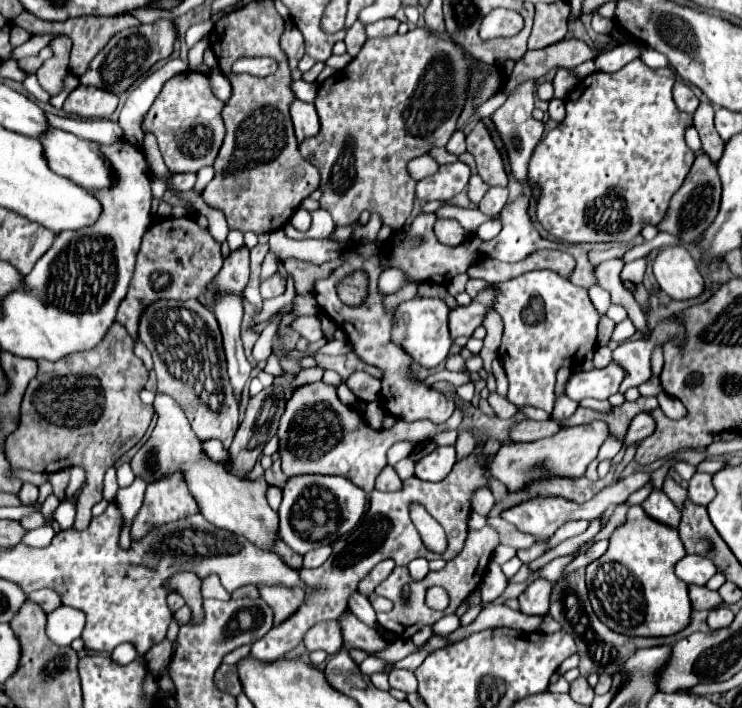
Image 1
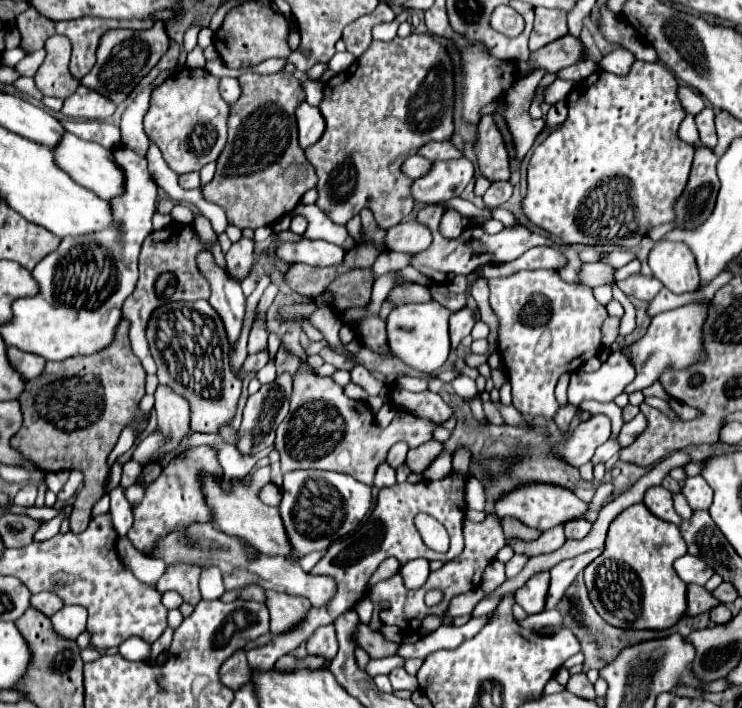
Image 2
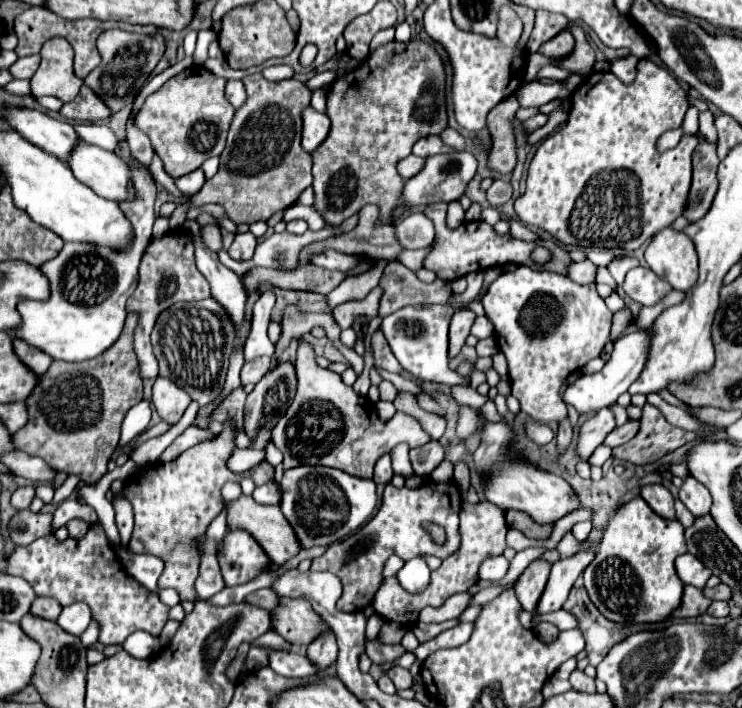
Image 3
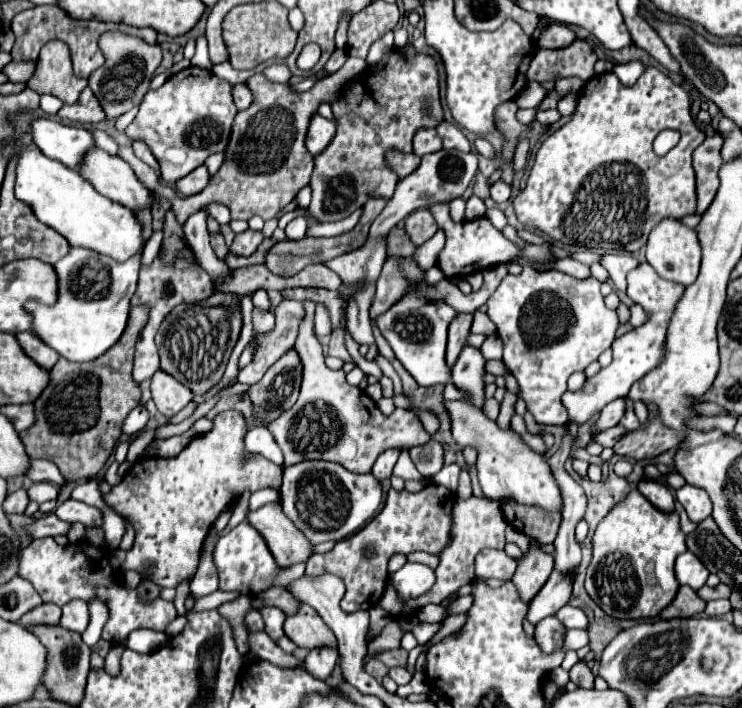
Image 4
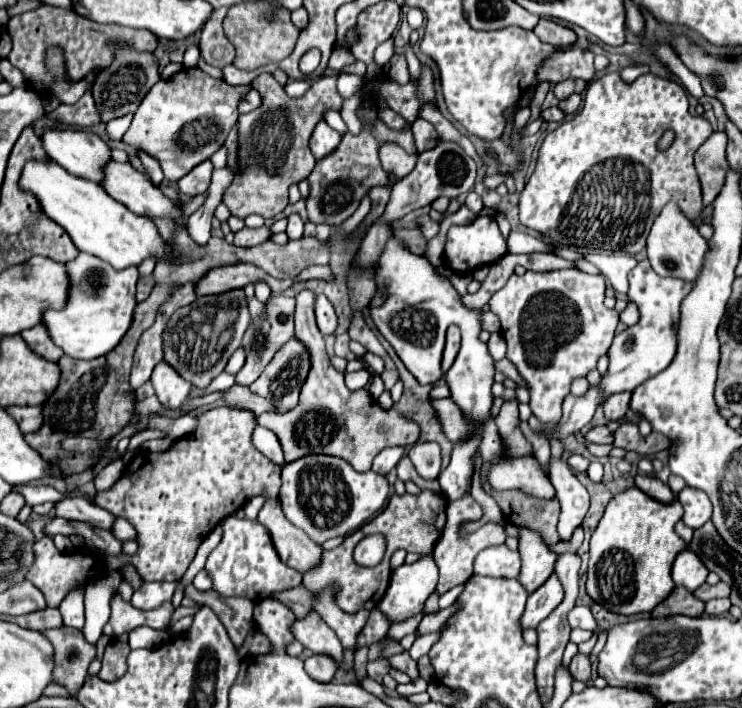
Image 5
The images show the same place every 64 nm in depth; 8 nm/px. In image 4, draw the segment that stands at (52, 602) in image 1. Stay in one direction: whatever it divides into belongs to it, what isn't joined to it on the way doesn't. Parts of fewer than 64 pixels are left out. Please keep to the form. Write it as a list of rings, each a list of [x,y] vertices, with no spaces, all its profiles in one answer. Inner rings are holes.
[[[40,604],[40,608],[34,608],[32,612],[24,614],[20,618],[20,624],[24,628],[30,628],[30,626],[58,626],[60,624],[60,608],[54,606],[54,604]]]

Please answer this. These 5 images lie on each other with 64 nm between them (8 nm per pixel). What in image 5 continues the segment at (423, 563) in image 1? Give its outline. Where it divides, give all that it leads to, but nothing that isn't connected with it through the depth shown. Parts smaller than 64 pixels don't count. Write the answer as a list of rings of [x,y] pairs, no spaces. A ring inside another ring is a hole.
[[[422,554],[414,564],[396,568],[380,604],[376,606],[390,624],[404,622],[422,612],[424,602],[434,592],[438,582],[438,566],[432,554]]]

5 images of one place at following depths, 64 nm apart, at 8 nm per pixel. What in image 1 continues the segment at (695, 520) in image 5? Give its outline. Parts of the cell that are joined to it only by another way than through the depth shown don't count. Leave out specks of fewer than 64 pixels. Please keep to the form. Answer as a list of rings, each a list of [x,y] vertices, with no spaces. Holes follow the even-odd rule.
[[[694,474],[688,486],[688,498],[690,502],[698,506],[708,506],[714,498],[714,486],[710,474]]]

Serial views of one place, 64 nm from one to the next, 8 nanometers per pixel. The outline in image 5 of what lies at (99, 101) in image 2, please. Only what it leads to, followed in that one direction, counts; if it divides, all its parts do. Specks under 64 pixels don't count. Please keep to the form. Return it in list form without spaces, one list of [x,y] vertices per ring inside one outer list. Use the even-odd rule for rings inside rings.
[[[86,92],[76,104],[60,104],[56,110],[46,114],[50,120],[66,124],[66,126],[78,126],[78,128],[90,128],[92,124],[100,122],[100,116],[96,112],[92,94]]]

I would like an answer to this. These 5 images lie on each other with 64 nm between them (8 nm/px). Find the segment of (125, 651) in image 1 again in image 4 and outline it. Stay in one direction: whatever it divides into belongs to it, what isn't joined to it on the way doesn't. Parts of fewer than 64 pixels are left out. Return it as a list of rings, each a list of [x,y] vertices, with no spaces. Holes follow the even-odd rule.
[[[140,628],[140,630],[130,632],[130,636],[128,636],[128,640],[126,640],[126,648],[136,650],[136,652],[154,652],[154,650],[160,648],[166,640],[168,640],[168,636],[166,636],[164,632]]]

